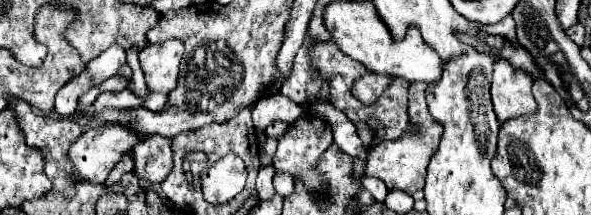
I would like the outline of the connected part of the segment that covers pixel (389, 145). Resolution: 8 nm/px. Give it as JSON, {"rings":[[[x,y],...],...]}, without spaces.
{"rings":[[[425,82],[409,84],[409,108],[407,108],[409,126],[407,126],[405,134],[397,140],[387,140],[383,144],[377,144],[369,152],[369,158],[365,164],[367,174],[381,178],[387,184],[387,188],[397,188],[407,194],[413,194],[415,190],[421,190],[425,186],[425,168],[427,168],[431,156],[435,154],[435,148],[439,146],[439,140],[443,134],[443,126],[439,122],[435,122],[427,110],[425,90],[427,90]]]}

